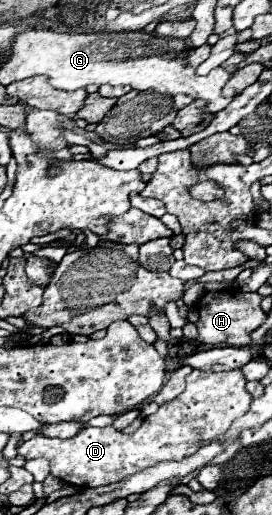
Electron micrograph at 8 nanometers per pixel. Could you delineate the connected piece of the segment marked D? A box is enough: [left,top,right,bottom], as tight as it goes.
[17,369,251,489]

